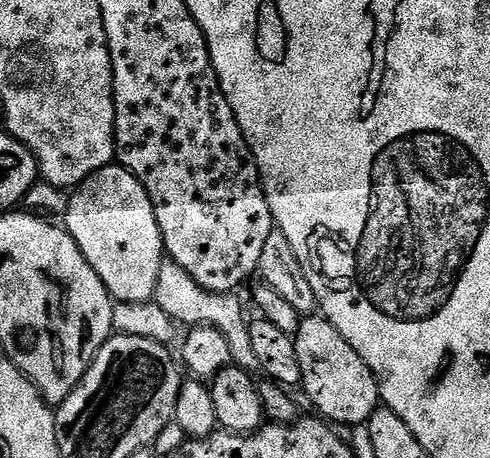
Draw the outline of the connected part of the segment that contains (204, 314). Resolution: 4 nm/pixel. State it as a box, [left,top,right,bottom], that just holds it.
[154,261,259,372]

